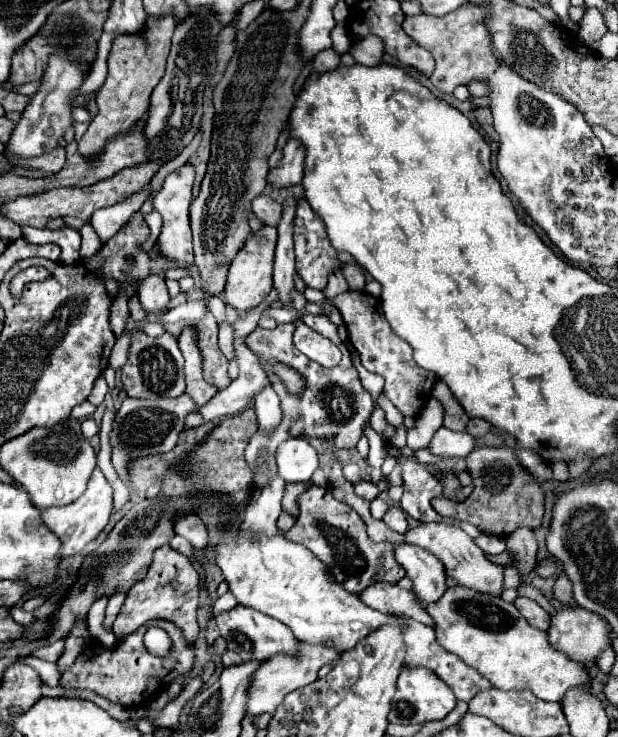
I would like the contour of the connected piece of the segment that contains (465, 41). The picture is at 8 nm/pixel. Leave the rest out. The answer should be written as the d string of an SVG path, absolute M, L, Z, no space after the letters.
M464 4L462 8L456 8L454 12L448 12L446 16L440 16L440 18L418 14L404 20L404 32L416 44L422 44L422 48L428 48L428 52L434 56L436 70L430 82L440 92L452 94L458 84L484 80L486 76L494 74L498 60L492 54L492 36L484 26L484 16L486 16L486 6Z

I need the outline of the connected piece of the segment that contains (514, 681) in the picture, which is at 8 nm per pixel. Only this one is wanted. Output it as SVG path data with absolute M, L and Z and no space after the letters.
M456 586L450 588L438 602L430 604L428 614L436 620L436 636L440 646L456 654L468 666L476 668L486 680L490 680L500 690L530 690L534 692L534 696L546 702L562 702L564 694L570 688L576 686L580 690L588 690L592 684L592 676L582 664L568 658L564 652L552 648L548 642L548 634L526 624L526 618L520 616L516 606L504 602L502 598L480 594L464 586Z

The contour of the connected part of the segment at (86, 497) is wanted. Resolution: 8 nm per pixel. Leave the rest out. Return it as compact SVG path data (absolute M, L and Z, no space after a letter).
M96 468L90 482L88 482L86 492L76 502L68 504L68 506L62 506L62 508L46 508L46 510L42 510L44 524L50 530L54 530L58 534L58 538L62 540L64 558L80 552L88 542L92 542L104 530L104 526L108 524L110 514L112 514L112 496L114 496L112 486L106 482L100 468Z

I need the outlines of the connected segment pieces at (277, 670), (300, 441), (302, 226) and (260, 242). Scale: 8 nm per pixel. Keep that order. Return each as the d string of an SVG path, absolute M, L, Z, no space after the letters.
M300 642L300 656L274 656L274 660L268 660L266 664L260 664L260 668L250 678L250 690L248 690L248 706L246 716L258 716L258 714L274 714L278 704L284 700L286 694L304 688L306 684L312 684L318 676L318 670L324 664L336 662L340 658L338 652L334 652L328 646L314 646L314 644L302 644Z
M290 438L278 446L276 452L278 474L284 482L308 482L318 468L318 454L304 438Z
M300 198L298 210L296 210L294 246L296 246L296 272L302 276L302 280L306 282L308 288L324 290L330 270L340 266L340 260L336 258L336 250L334 250L334 246L330 244L330 240L326 236L326 226L322 224L320 216L314 214L314 210L310 208L310 204L304 198Z
M264 226L260 232L254 232L246 238L244 246L238 250L236 258L228 270L228 282L224 288L224 302L232 306L238 314L256 308L272 288L272 262L274 262L274 248L276 248L276 228Z

